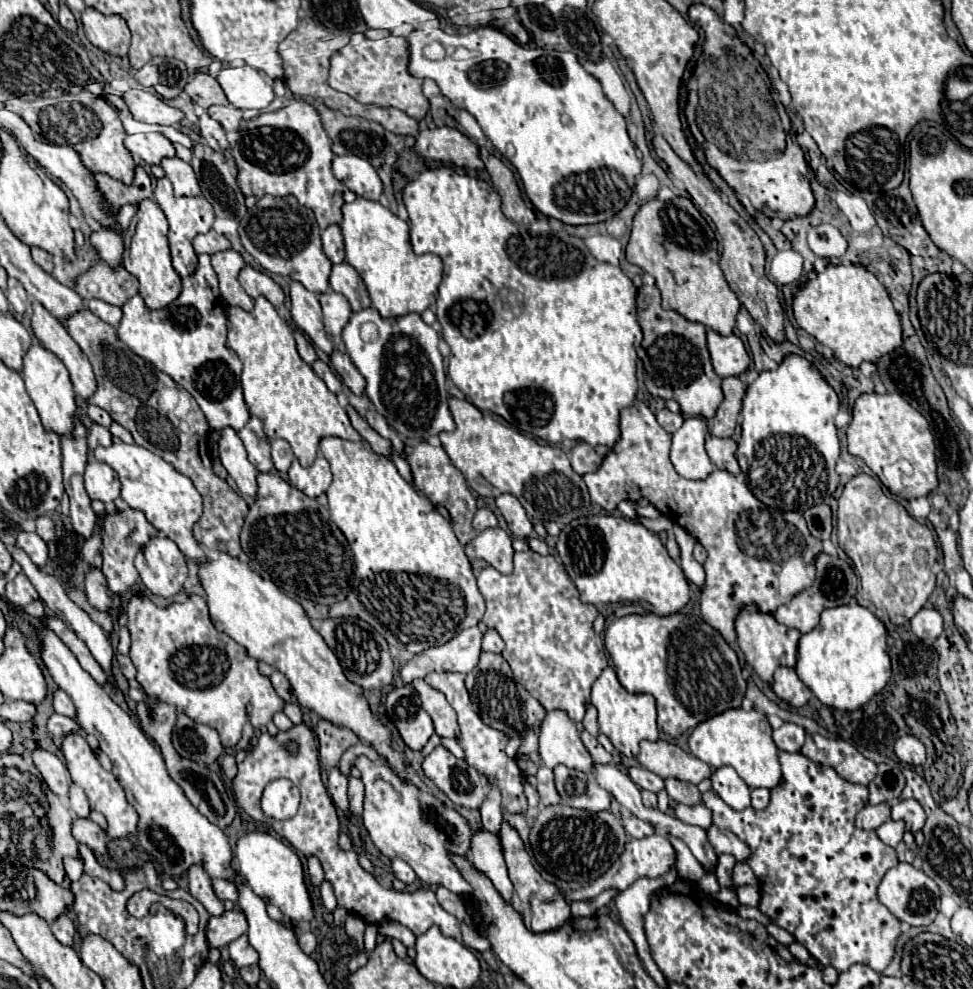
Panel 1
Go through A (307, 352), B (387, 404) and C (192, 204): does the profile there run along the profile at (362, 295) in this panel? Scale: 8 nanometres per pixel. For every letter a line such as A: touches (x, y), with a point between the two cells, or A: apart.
A: apart
B: touches (361, 309)
C: apart

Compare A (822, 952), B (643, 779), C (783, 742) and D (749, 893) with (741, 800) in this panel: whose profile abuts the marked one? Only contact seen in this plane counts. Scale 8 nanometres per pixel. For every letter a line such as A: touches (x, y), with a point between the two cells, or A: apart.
A: touches (728, 804)
B: apart
C: apart
D: apart

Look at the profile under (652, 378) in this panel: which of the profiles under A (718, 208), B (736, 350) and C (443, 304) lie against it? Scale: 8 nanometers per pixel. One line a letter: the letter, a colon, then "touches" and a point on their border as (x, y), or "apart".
A: apart
B: touches (710, 356)
C: touches (639, 325)

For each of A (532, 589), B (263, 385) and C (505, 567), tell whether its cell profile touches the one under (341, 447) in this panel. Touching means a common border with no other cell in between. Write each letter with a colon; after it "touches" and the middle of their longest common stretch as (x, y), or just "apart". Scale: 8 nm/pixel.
A: touches (481, 594)
B: touches (339, 438)
C: touches (466, 554)

